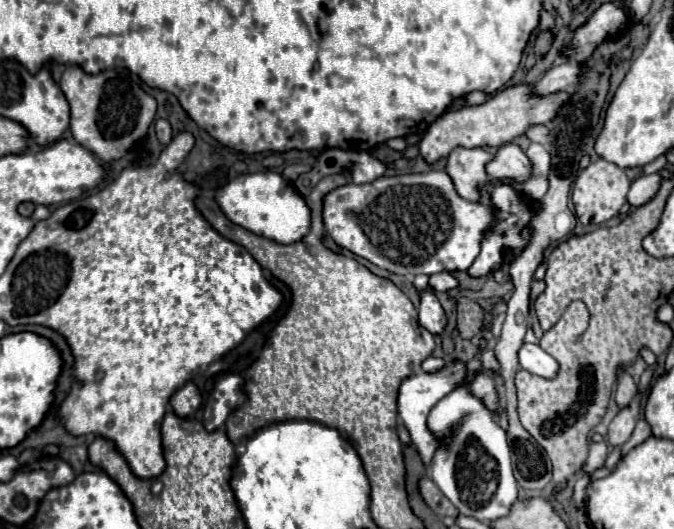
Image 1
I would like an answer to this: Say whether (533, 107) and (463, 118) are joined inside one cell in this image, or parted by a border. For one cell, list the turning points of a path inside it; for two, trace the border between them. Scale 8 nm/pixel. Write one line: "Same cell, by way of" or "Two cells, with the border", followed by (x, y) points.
Same cell, by way of (498, 112)

